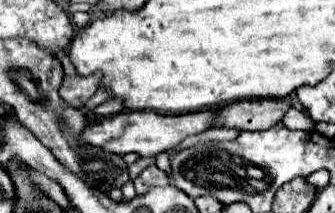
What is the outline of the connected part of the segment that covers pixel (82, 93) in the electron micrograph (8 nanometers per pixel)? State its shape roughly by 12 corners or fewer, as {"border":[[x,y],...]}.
{"border":[[66,53],[60,97],[82,109],[96,93],[100,75],[76,75]]}

